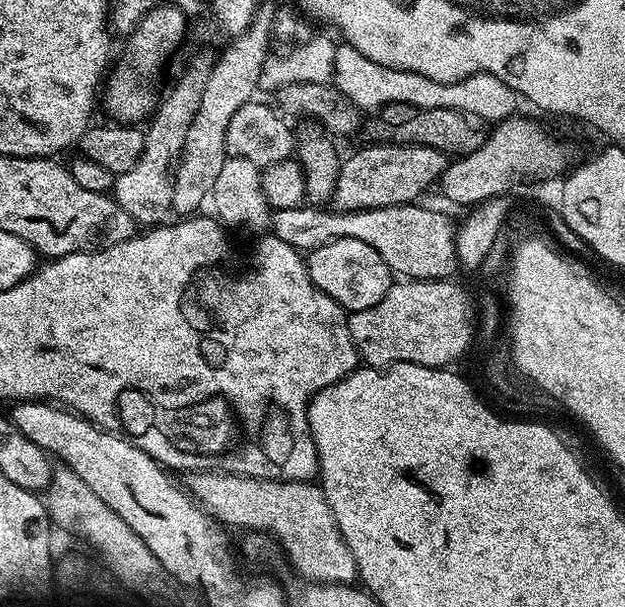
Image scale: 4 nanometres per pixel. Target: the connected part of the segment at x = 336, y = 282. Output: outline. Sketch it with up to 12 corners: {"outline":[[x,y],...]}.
{"outline":[[363,240],[308,251],[317,289],[347,312],[387,296],[395,275]]}

